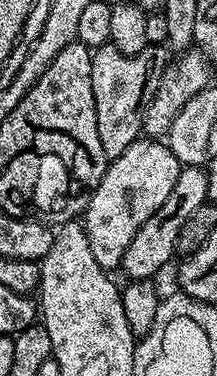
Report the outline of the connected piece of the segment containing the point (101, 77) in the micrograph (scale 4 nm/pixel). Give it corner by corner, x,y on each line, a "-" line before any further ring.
107,43
97,48
92,54
92,66
90,67
90,83
94,87
94,119
98,119
98,139
102,143
102,151
106,151
106,155
110,159
115,159
122,155
122,151
126,151
126,147
130,147
134,142
141,140
142,137
142,106
146,101
146,94
150,89
150,81
148,85
148,56
147,52
126,54

